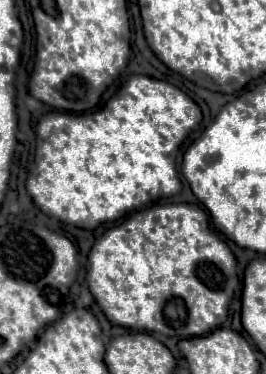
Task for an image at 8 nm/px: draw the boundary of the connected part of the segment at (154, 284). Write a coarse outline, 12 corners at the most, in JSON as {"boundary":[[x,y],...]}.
{"boundary":[[198,204],[96,240],[112,324],[190,338],[226,320],[236,258]]}

